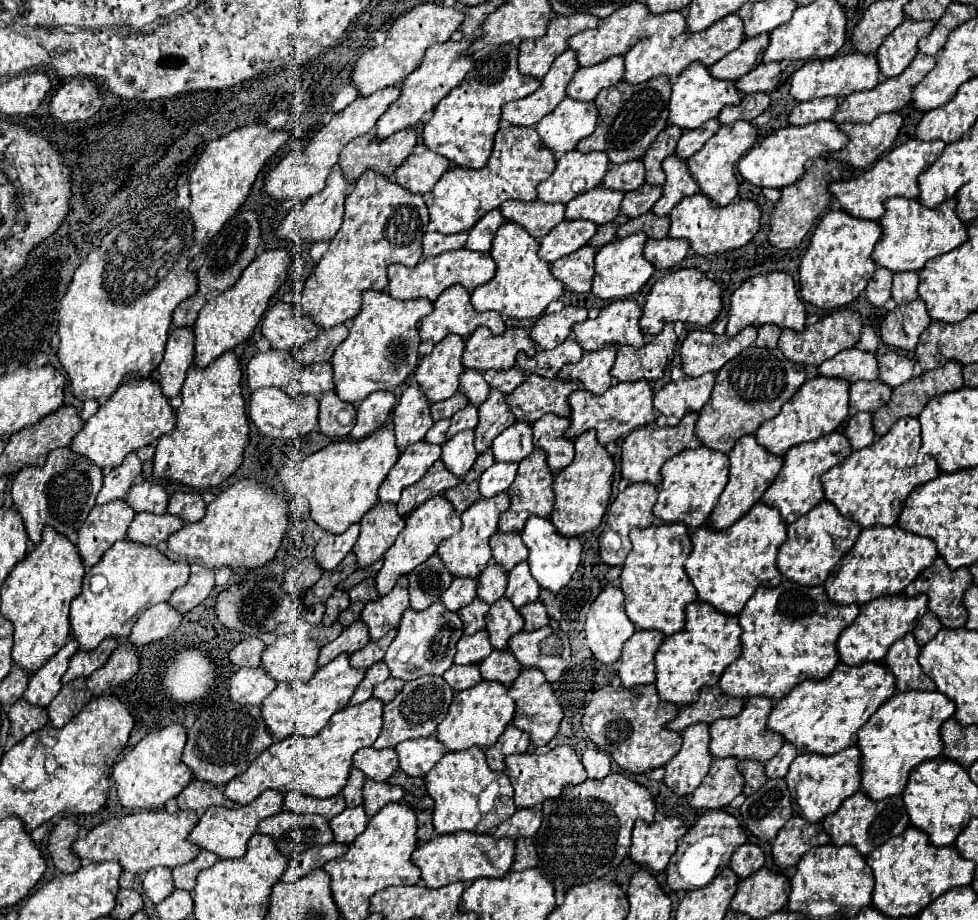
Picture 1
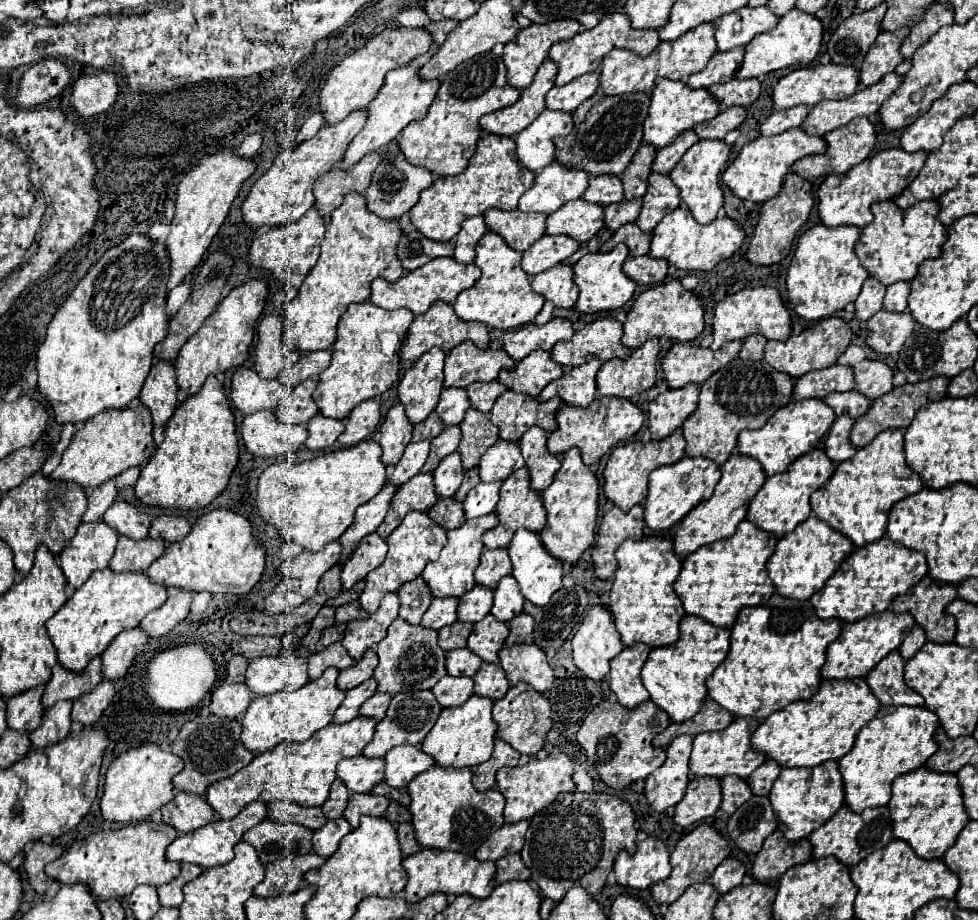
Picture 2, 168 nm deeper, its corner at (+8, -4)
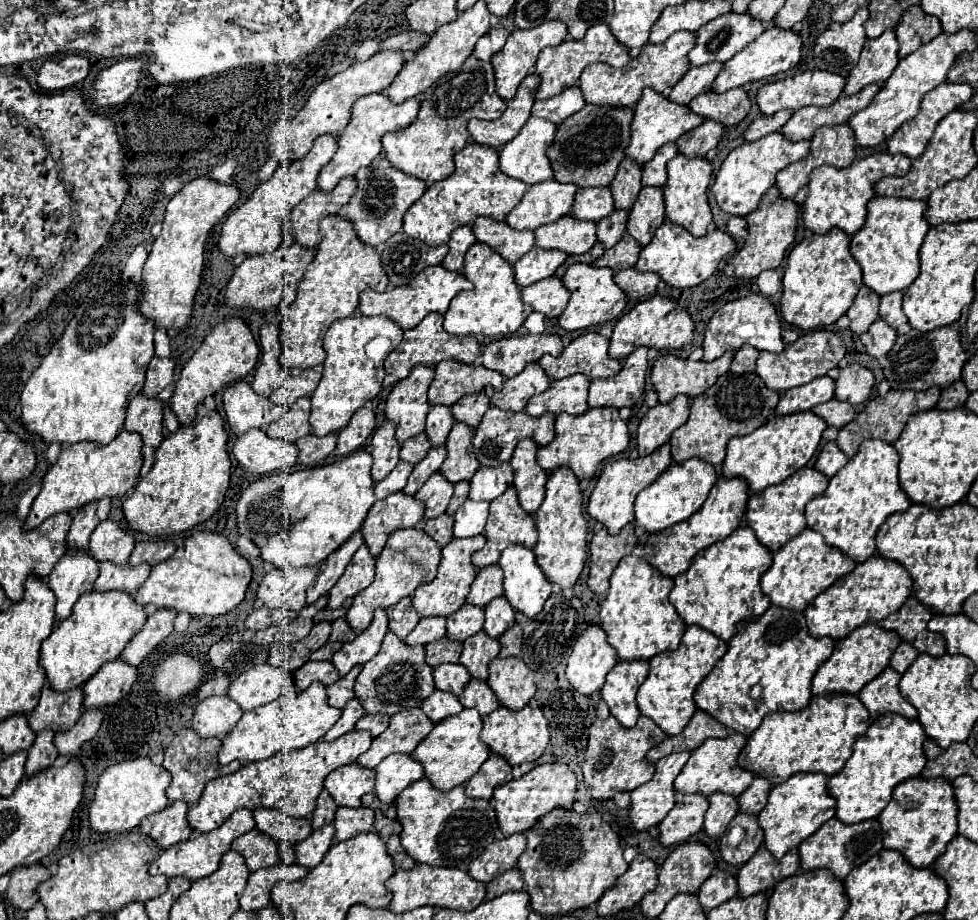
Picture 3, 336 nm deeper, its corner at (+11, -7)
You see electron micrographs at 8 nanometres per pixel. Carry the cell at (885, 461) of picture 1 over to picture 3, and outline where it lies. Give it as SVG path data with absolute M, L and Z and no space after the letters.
M865 440L859 452L829 480L823 496L813 498L807 508L807 526L819 532L827 544L843 550L855 562L863 562L877 552L875 534L889 514L905 512L911 506L897 478L899 454L893 444L883 440Z

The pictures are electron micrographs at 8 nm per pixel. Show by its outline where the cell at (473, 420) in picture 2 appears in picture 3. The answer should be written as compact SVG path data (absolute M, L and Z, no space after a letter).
M455 422L453 430L449 432L445 442L447 458L439 470L453 484L459 480L471 480L479 468L479 460L473 450L473 436L475 428L467 426L465 422Z

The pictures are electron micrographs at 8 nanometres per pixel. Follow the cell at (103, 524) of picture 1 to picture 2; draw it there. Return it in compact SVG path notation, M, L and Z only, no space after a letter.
M102 521L82 523L70 545L60 553L60 569L64 571L68 587L80 589L94 571L106 569L114 555L116 541L118 533Z

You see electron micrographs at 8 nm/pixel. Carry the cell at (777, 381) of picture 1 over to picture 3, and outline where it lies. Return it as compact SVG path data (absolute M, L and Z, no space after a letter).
M727 372L719 376L715 386L711 386L703 396L691 400L689 420L673 432L671 436L673 460L683 462L689 458L703 458L715 468L721 468L729 438L751 434L753 430L775 418L777 402L779 392L769 390L757 372L749 374Z

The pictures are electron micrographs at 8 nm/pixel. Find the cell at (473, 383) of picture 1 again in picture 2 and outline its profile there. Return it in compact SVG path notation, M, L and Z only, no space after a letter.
M444 389L436 407L436 413L444 425L460 425L470 401L466 389Z

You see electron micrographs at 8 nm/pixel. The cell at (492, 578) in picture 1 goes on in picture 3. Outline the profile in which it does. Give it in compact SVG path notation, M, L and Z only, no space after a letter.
M463 604L451 618L447 618L447 636L453 640L465 640L483 628L485 612L479 606Z

